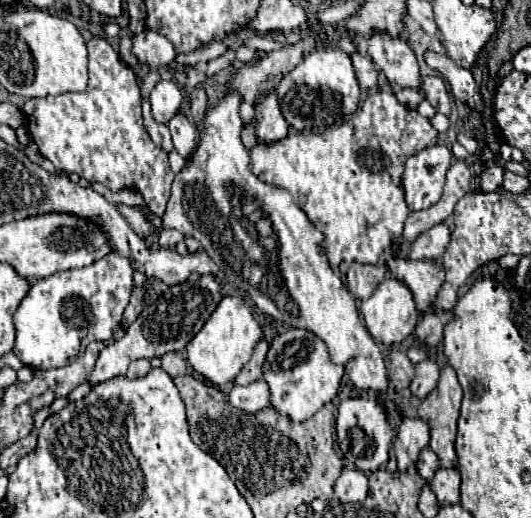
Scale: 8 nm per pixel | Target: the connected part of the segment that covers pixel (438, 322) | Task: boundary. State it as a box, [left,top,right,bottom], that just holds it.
[415,311,455,347]

